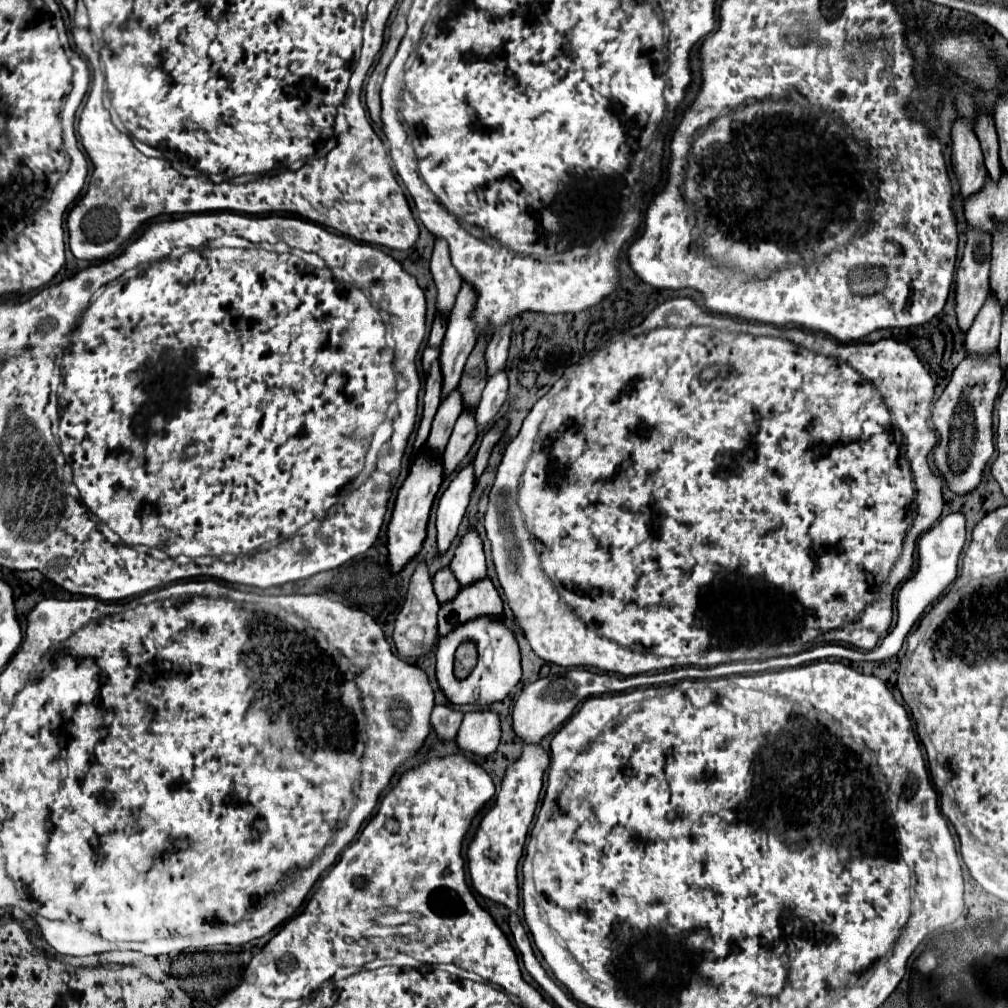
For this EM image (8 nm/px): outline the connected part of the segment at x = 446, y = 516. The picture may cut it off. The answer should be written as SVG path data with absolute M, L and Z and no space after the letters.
M467 465L459 471L459 475L449 483L443 493L437 509L437 557L441 557L457 537L461 519L469 505L469 497L473 491L475 475L473 465Z

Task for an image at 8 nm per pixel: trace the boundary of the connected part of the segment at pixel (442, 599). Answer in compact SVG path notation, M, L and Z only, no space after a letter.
M449 567L435 573L435 577L433 577L433 591L435 591L439 603L449 603L449 599L453 599L453 595L457 595L459 585L457 585L457 579L453 577Z

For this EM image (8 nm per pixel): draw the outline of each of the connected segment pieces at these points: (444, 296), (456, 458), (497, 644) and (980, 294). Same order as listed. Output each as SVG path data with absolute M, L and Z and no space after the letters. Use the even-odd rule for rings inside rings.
M443 241L435 243L435 251L433 251L433 259L431 259L431 275L433 275L437 291L439 291L437 315L449 317L463 281L461 281L461 275L457 275L457 269L449 263L449 247Z
M463 413L455 423L451 439L443 453L443 477L449 477L461 465L461 461L471 451L475 439L477 439L475 417L473 413Z
M479 617L473 619L455 631L451 631L447 637L441 637L437 651L437 665L435 665L435 677L437 685L447 697L451 705L491 705L503 701L519 683L521 679L521 657L519 657L519 645L515 641L515 635L505 627L501 619L491 619L491 617ZM463 641L473 641L477 645L477 667L473 673L459 681L453 675L453 653Z
M969 231L965 253L961 257L957 277L955 277L955 315L961 333L967 333L985 299L989 297L989 251L991 251L991 235L983 231Z

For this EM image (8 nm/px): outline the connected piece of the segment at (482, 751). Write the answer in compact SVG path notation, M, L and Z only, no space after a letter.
M471 711L463 715L457 747L461 753L473 753L479 757L489 757L497 751L501 739L499 717L493 711Z

